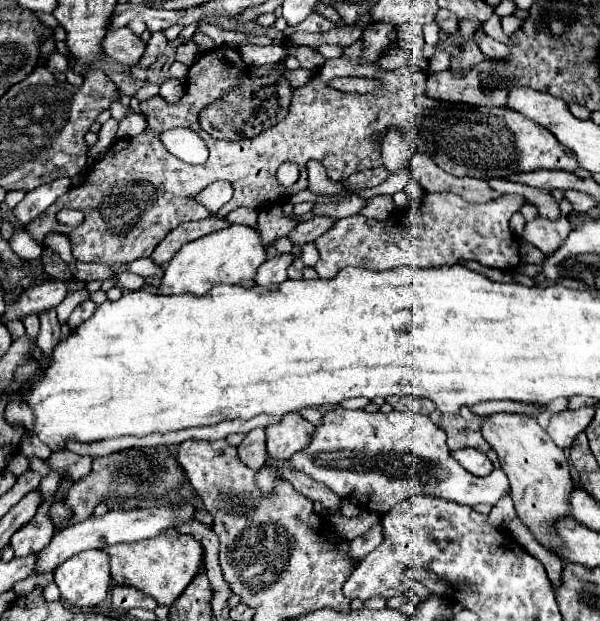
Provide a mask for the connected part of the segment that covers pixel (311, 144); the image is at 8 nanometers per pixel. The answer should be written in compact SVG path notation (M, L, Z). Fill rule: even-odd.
M357 41L345 49L343 57L327 59L305 87L293 91L291 113L281 123L261 131L253 139L243 141L219 141L199 127L197 111L231 91L237 85L237 77L241 77L245 71L245 63L237 49L215 47L213 53L203 53L199 61L189 67L189 85L179 103L169 105L159 95L141 103L141 109L149 119L149 125L143 131L145 139L133 137L115 141L105 157L91 165L91 173L85 177L83 185L71 187L43 215L27 223L23 229L41 247L45 245L45 237L49 233L67 235L71 241L71 253L81 263L131 263L135 259L149 257L163 237L177 225L211 217L211 213L195 201L195 195L209 183L229 181L235 189L233 199L217 211L217 217L227 217L227 213L237 207L263 209L277 203L277 199L283 195L293 195L309 187L305 167L309 159L319 159L331 181L345 181L355 171L381 167L381 143L375 141L373 135L399 125L417 153L431 155L443 171L455 177L509 177L517 171L535 169L559 169L575 173L579 169L575 157L571 157L571 151L563 149L563 145L559 145L559 141L555 141L547 129L539 129L539 125L527 121L527 117L503 107L471 109L467 105L431 101L423 93L427 81L423 71L413 67L381 71L377 63L361 65L361 49L363 43ZM335 77L369 77L381 81L383 87L363 95L341 93L328 85ZM173 127L193 129L209 145L209 161L203 165L187 165L171 155L163 147L159 133ZM287 161L297 163L301 173L299 181L291 187L277 183L277 167ZM61 207L83 211L85 223L79 227L57 223L55 213Z

